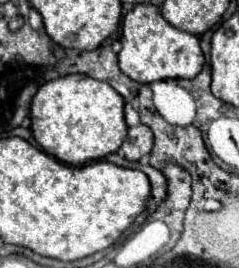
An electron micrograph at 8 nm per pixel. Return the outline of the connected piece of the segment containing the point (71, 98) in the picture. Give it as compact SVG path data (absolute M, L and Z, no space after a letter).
M66 75L42 85L32 99L30 117L38 145L68 165L84 165L116 153L128 133L124 97L110 83L86 75Z

